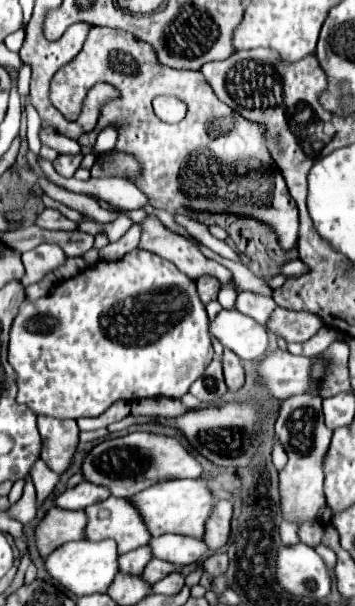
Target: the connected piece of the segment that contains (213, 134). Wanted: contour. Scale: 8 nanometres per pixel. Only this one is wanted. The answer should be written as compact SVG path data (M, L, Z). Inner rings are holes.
M96 25L90 27L84 47L74 57L74 61L64 65L54 75L54 81L50 85L50 101L66 119L74 121L82 111L82 101L86 97L86 91L98 81L112 83L120 91L120 99L116 101L116 105L120 105L118 109L122 107L128 109L128 115L100 115L96 129L92 129L88 135L82 135L82 147L92 147L100 129L108 125L126 129L120 131L118 135L118 151L132 153L142 163L142 175L136 177L134 183L150 197L150 203L154 207L166 209L170 213L210 211L210 213L236 213L242 217L254 215L256 219L266 221L266 225L270 225L278 233L282 249L294 247L298 233L298 209L286 189L286 181L280 169L274 165L274 159L266 147L266 125L252 123L244 119L238 111L222 103L200 71L164 67L158 61L154 49L150 49L150 45L146 45L144 41L138 41L134 35L126 31ZM156 95L178 95L182 101L186 101L188 115L178 125L168 125L160 121L152 109L152 99Z

